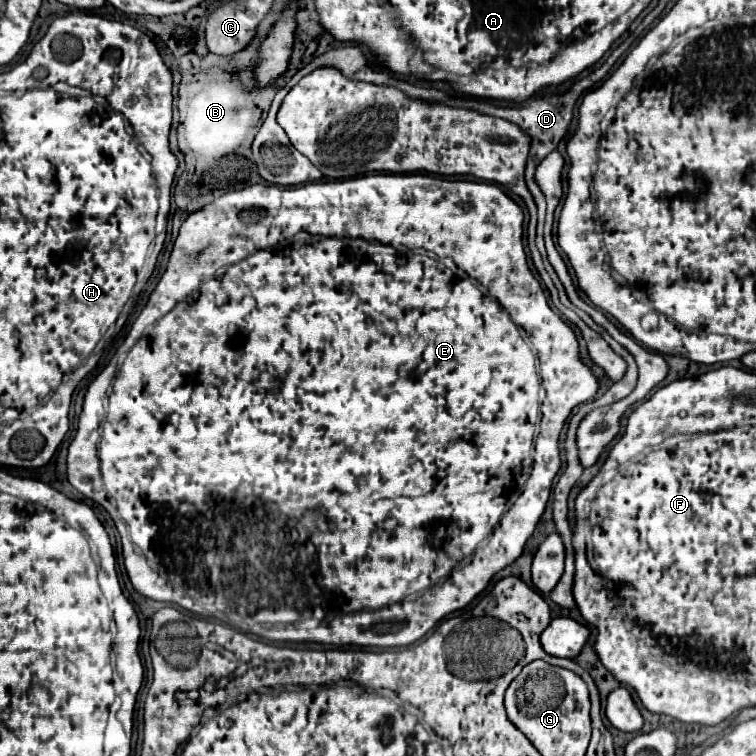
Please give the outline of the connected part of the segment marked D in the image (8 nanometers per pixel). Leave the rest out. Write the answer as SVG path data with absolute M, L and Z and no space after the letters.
M623 45L623 47L617 47L609 57L607 57L607 61L597 69L597 71L593 71L591 75L587 75L585 79L581 79L579 83L575 83L565 95L561 95L561 97L549 97L549 99L533 99L533 101L529 101L529 103L525 103L525 105L521 105L521 107L499 107L499 105L493 105L493 103L487 103L487 101L483 101L483 99L477 99L477 101L473 101L473 99L469 99L469 103L465 105L467 109L473 109L473 111L481 111L483 115L493 115L493 117L501 117L501 119L507 119L507 121L511 121L511 123L515 123L515 125L519 125L525 133L529 133L529 137L531 137L531 151L529 151L529 161L527 161L527 169L525 169L525 183L527 183L527 187L529 187L529 191L531 191L531 195L533 195L533 199L535 199L535 203L537 203L537 207L539 207L539 219L543 219L545 217L545 197L543 197L543 193L539 191L539 187L535 185L535 181L533 181L533 171L535 171L535 157L537 157L537 161L541 161L541 159L545 159L555 147L557 147L557 143L565 137L565 133L567 133L567 127L569 127L569 123L571 123L571 119L573 119L573 107L575 107L575 103L577 103L577 99L589 89L589 87L593 87L597 81L601 81L607 73L609 73L609 69L615 65L615 61L623 55L623 51L625 51L627 47Z

